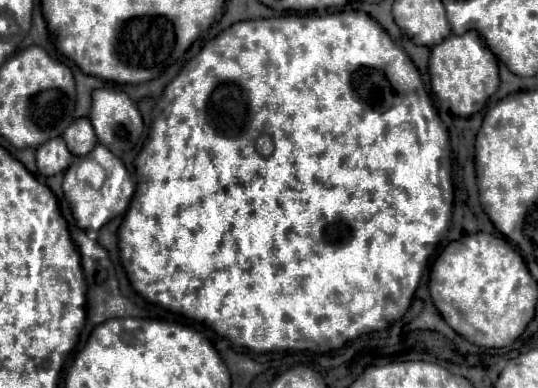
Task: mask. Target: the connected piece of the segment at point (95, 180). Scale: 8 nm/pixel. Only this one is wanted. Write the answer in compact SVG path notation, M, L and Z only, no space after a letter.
M96 144L90 154L77 158L66 170L62 192L70 204L76 226L82 230L100 230L108 220L124 214L135 193L135 184L122 160L114 156L106 146Z

